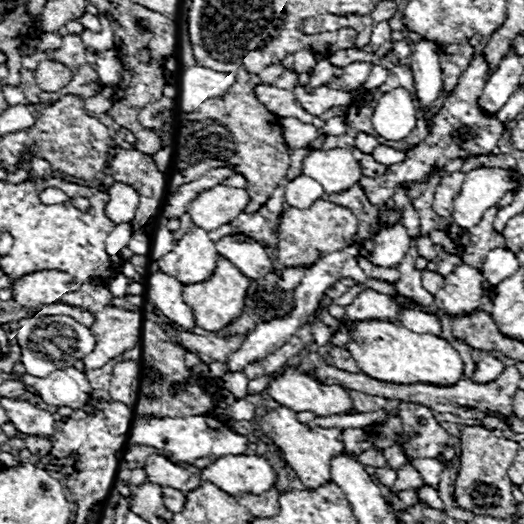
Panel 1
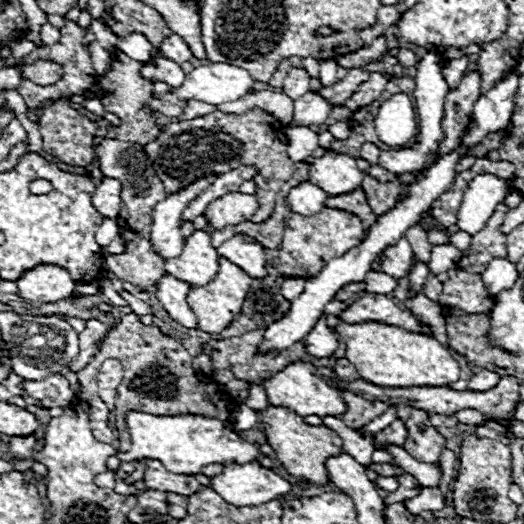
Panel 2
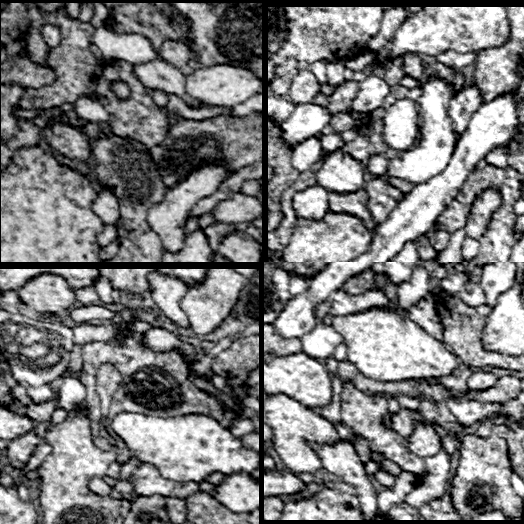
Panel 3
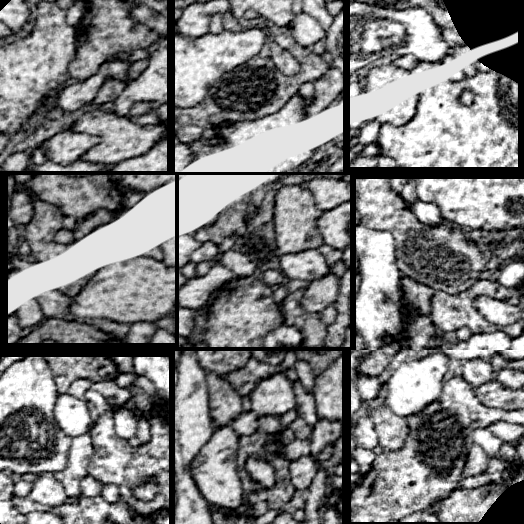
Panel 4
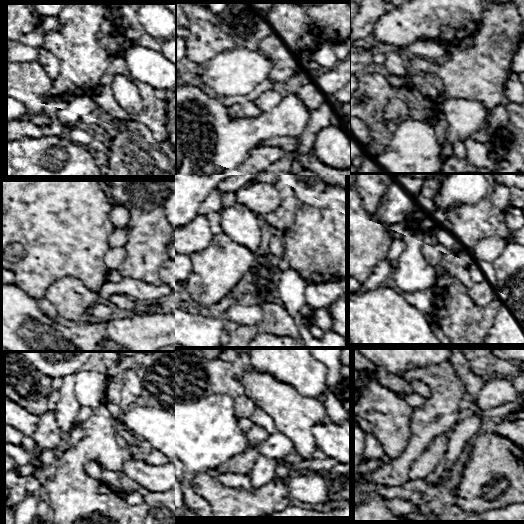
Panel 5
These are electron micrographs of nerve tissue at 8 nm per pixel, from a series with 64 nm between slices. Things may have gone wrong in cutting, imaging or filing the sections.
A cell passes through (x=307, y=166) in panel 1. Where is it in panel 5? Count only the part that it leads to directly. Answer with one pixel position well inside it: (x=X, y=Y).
(x=335, y=148)

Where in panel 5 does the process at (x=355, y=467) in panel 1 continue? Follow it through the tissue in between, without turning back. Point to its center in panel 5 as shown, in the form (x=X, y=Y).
(x=339, y=441)

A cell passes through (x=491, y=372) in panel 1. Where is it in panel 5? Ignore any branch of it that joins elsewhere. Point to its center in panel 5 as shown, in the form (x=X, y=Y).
(x=497, y=392)

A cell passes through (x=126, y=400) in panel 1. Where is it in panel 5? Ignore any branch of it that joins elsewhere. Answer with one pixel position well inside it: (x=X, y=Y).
(x=132, y=385)

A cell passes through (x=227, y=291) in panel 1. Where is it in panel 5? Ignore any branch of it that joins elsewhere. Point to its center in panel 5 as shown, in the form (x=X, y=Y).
(x=215, y=272)

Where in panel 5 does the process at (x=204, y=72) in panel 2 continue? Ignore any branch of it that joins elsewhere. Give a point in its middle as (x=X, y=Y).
(x=233, y=72)

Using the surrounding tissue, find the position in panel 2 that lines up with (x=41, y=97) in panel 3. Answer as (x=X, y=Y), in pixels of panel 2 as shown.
(x=40, y=94)

